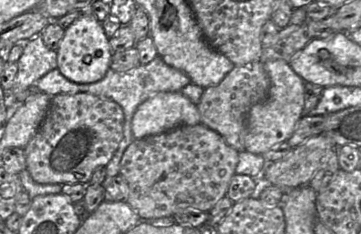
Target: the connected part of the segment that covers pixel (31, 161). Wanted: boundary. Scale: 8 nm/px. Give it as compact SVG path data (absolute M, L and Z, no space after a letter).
M88 93L57 94L36 133L23 148L26 170L40 184L89 184L93 171L106 166L123 137L124 113L108 98Z

